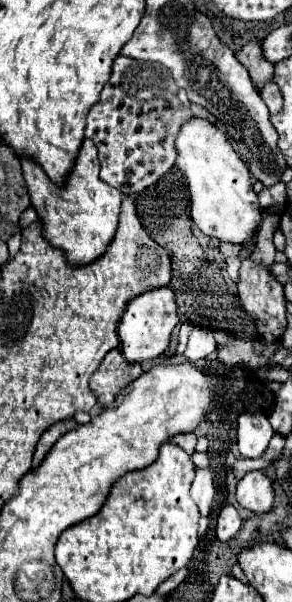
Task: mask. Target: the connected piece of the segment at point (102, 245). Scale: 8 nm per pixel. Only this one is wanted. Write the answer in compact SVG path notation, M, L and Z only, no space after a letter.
M89 138L81 142L73 168L65 176L63 184L55 184L31 158L21 158L21 168L29 188L31 204L43 222L43 236L51 240L55 248L65 250L67 260L73 264L87 264L99 258L115 234L123 194L99 178L99 158L95 144Z

